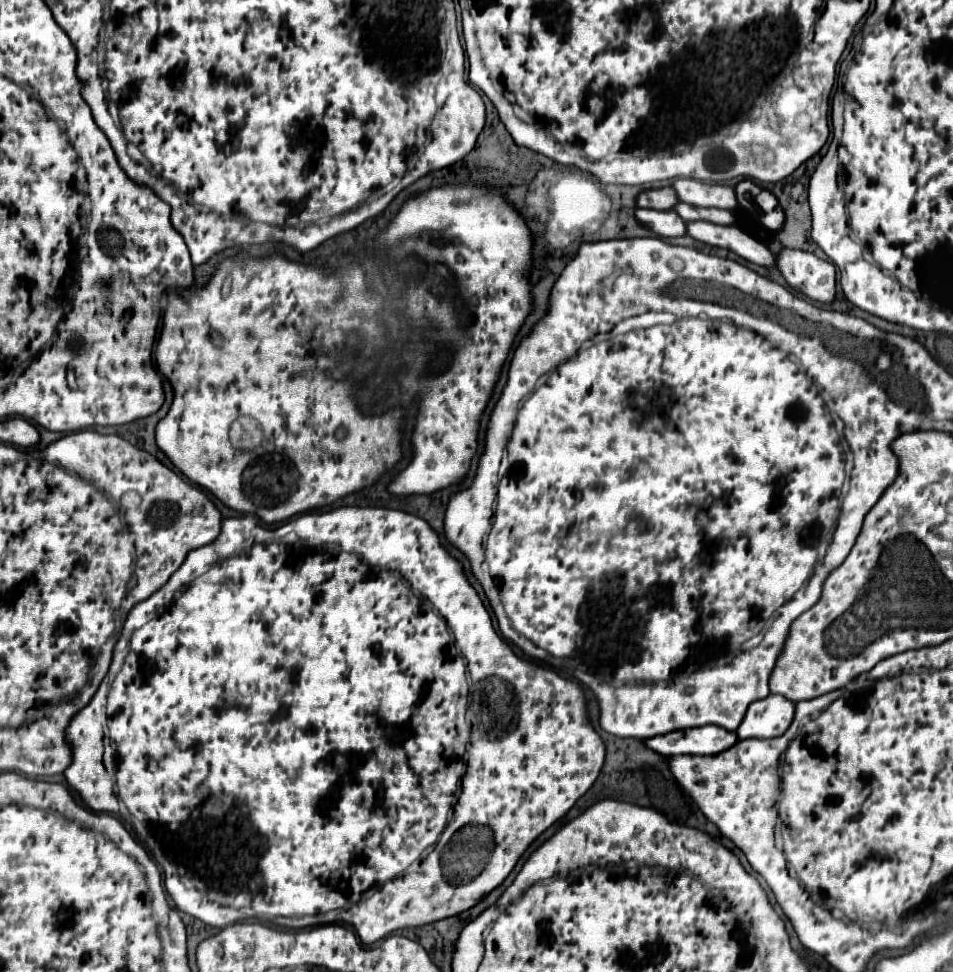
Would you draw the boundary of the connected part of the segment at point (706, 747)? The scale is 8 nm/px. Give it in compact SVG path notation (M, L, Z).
M701 726L697 730L679 730L673 734L665 734L665 738L649 738L645 744L663 754L663 756L679 756L679 754L721 754L729 750L737 742L737 734L729 730L721 730L721 726Z

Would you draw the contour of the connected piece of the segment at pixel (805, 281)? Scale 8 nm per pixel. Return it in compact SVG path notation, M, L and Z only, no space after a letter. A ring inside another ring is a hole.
M783 250L777 268L791 288L823 304L835 300L835 266L803 250Z

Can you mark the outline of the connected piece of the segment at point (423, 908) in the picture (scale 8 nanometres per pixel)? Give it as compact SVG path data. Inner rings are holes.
M372 505L372 506L363 506L363 507L361 507L361 506L341 506L341 508L335 508L335 510L329 510L329 512L323 512L323 514L303 514L303 516L297 516L297 518L295 518L295 520L291 520L291 522L287 522L287 524L283 524L283 525L282 525L282 526L281 526L281 528L277 528L277 529L274 529L274 530L271 530L271 529L269 529L269 528L267 528L267 529L266 529L266 528L265 528L265 527L264 527L264 526L263 526L263 525L261 525L261 524L260 524L260 523L259 523L259 521L258 521L258 519L257 519L257 518L256 518L256 517L254 517L254 516L237 516L237 517L233 517L233 518L225 518L225 520L223 520L223 524L221 524L221 534L219 534L219 536L217 536L217 538L215 538L215 540L213 540L213 542L211 542L211 544L207 544L207 546L201 546L201 548L197 548L197 550L191 550L191 552L189 552L189 554L187 554L187 558L185 558L185 562L183 562L183 564L181 564L181 568L179 568L179 570L177 570L177 572L175 572L175 574L173 574L173 576L171 576L171 578L169 578L169 582L167 582L167 584L165 584L165 586L163 586L163 588L161 588L161 589L159 589L159 590L158 590L158 591L157 591L157 592L155 592L155 593L154 593L154 594L153 594L153 595L151 595L151 596L150 596L150 597L149 597L149 598L148 598L148 599L147 599L147 600L145 600L145 601L143 601L143 602L141 602L141 603L138 603L138 604L137 604L137 605L136 605L136 606L134 606L134 607L133 607L133 609L132 609L132 610L131 610L131 611L130 611L130 612L129 612L129 613L128 613L128 614L127 614L127 620L125 620L125 624L123 624L123 630L121 630L121 636L119 636L119 640L117 640L117 644L115 644L115 648L113 648L113 660L111 660L111 664L110 664L110 667L109 667L109 672L108 672L108 674L107 674L107 676L106 676L106 677L105 677L105 678L104 678L104 679L103 679L103 681L102 681L102 683L101 683L101 686L99 686L99 690L97 690L97 692L95 692L95 696L93 696L93 698L91 698L91 702L89 702L89 704L87 704L87 706L85 706L85 708L81 708L81 710L79 710L79 712L77 712L77 714L75 714L75 716L73 716L73 722L71 722L71 726L69 726L69 728L67 728L67 730L69 730L69 732L67 732L67 740L69 740L69 744L71 744L71 754L73 754L73 756L71 756L71 764L69 764L69 768L67 768L67 770L65 770L65 772L63 772L63 774L65 774L65 778L67 778L67 782L69 782L69 786L71 786L71 788L73 788L73 790L75 790L75 792L77 792L77 794L79 794L79 796L81 796L81 800L83 800L83 804L85 804L85 806L89 806L89 808L91 808L91 810L93 810L93 812L105 812L105 814L117 814L117 810L119 810L119 800L117 800L117 796L115 796L115 792L113 792L113 780L111 780L111 778L109 778L109 776L107 776L107 770L105 770L105 766L103 766L103 730L105 730L105 725L106 725L106 722L107 722L107 726L109 726L109 730L111 730L111 744L113 744L113 748L115 748L115 762L117 762L117 774L115 774L115 780L117 780L117 786L119 786L119 790L117 790L117 792L119 792L119 796L121 796L121 800L123 800L123 804L125 804L125 808L127 808L127 810L129 810L129 814L131 814L131 816L133 816L133 820L135 820L135 826L141 826L141 834L143 834L143 836L139 836L139 840L141 840L141 844L145 844L145 846L147 846L147 848L149 848L149 852L151 852L151 856L155 856L155 862L157 862L157 864L159 864L159 866L161 866L161 868L163 868L163 874L165 874L165 888L167 888L167 892L169 892L169 894L171 894L171 898L173 898L173 900L175 900L175 906L177 906L177 908L179 908L179 910L183 910L183 912L187 912L187 914L189 914L189 916L193 916L193 918L197 918L197 920L201 920L201 922L205 922L205 924L209 924L209 926L213 926L213 928L225 928L225 926L229 926L229 924L233 924L233 922L237 922L237 920L245 920L245 918L247 918L247 916L249 916L249 914L245 914L245 912L241 912L241 910L239 910L239 908L249 908L249 910L251 910L251 912L253 912L253 916L257 916L257 918L263 918L263 920L265 920L265 918L267 918L267 920L273 920L273 918L289 918L289 920L295 920L295 922L289 922L289 924L297 924L297 926L291 926L291 928L305 928L305 926L309 926L309 924L313 924L313 926L317 926L317 924L331 924L331 922L347 922L347 924L351 924L351 926L353 926L353 928L355 928L355 932L357 932L357 934L359 934L359 940L361 940L361 942L363 942L363 944L373 944L373 942L377 942L377 940L381 940L381 938L385 938L385 936L387 936L387 934L389 934L389 932L393 932L393 930L399 930L399 928L417 928L417 926L425 926L425 924L431 924L431 922L437 922L437 920L443 920L443 918L449 918L449 916L457 916L457 914L461 914L461 912L465 912L465 910L469 910L469 908L473 908L473 906L475 906L475 904L477 904L477 902L479 902L479 900L481 900L481 898L485 898L485 896L487 896L487 894L489 894L489 892L491 892L491 890L493 890L493 888L497 888L497 886L499 886L499 884L501 884L501 882L503 882L503 880L505 880L505 878L507 878L507 876L509 876L509 874L511 874L511 870L513 870L513 868L515 868L515 864L517 864L517 860L519 860L519 858L521 858L521 856L523 856L523 852L525 852L525 850L527 850L527 848L529 848L529 844L531 844L531 842L533 842L533 840L535 840L535 838L537 838L537 836L539 836L539 834L543 834L543 832L545 832L545 830L547 830L547 828L549 828L549 826L551 826L551 824L555 824L555 822L557 822L557 820L559 820L559 818L563 818L563 816L565 816L565 814L567 814L567 812L569 812L569 808L571 808L571 806L573 806L573 804L575 804L575 802L577 802L577 800L579 800L579 798L581 798L581 796L583 796L583 794L585 794L585 792L587 792L587 790L589 790L589 788L591 788L591 786L593 786L593 782L595 782L595 780L597 780L597 776L599 776L599 772L601 772L601 766L603 766L603 760L605 760L605 744L603 744L603 740L601 740L601 736L599 736L599 734L597 734L597 732L595 732L595 728L593 728L593 724L591 724L591 718L589 718L589 714L587 714L587 700L585 700L585 694L583 694L583 688L581 688L581 686L579 686L579 684L577 684L577 682L575 682L575 680L567 680L567 678L561 678L561 676L559 676L559 674L557 674L557 672L555 672L555 670L551 670L551 668L549 668L549 666L543 666L543 664L539 664L539 662L535 662L535 660L527 660L527 658L519 658L519 656L517 656L517 654L515 654L515 652L513 652L513 650L511 650L511 646L509 646L509 644L507 644L507 642L505 642L505 640L501 640L501 636L499 636L499 634L497 634L497 632L495 632L495 630L493 630L493 624L491 624L491 616L489 616L489 612L487 612L487 608L485 608L485 606L483 606L483 600L481 600L481 596L479 596L479 594L477 594L477 590L475 590L475 588L473 588L473 586L471 586L471 584L469 584L469 580L467 580L467 576L465 576L465 570L463 570L463 566L461 566L461 564L459 564L459 562L457 562L457 558L453 558L453 556L451 556L451 554L449 554L449 552L447 552L447 550L445 550L445 546L443 546L443 544L441 544L441 540L439 540L439 534L437 534L437 532L435 532L435 530L433 530L433 528L431 528L431 526L429 526L429 524L427 524L427 522L425 522L425 520L423 520L423 518L417 518L417 516L413 516L413 514L405 514L405 512L401 512L401 510L399 510L399 509L391 509L391 508L386 508L386 507L379 507L379 506L373 506L373 505ZM287 534L295 534L295 536L297 536L297 538L295 538L295 542L291 542L291 540L289 540L289 544L287 544L287 542L279 542L279 538L285 538L285 536L287 536ZM465 664L467 664L467 672L468 672L468 673L469 673L469 675L471 675L471 680L473 680L473 686L471 686L471 702L469 702L469 718L471 718L471 724L473 724L473 726L471 726L471 727L470 727L470 724L468 724L468 722L467 722L467 720L466 720L466 712L467 712L467 678L465 678ZM461 776L463 776L463 784L461 784L461 794L459 794L459 800L457 800L457 804L455 804L455 792L457 792L457 784L459 784L459 780L461 780ZM467 826L487 826L487 828L489 828L489 830L491 830L491 836L493 836L493 842L489 842L489 844L487 844L487 846L485 846L485 844L483 844L483 846L481 846L481 844L477 844L477 840L471 840L471 834L467 834L467 832L463 832L463 828L467 828ZM429 846L435 846L435 848L433 848L433 850L431 850L431 852L429 852L429 856L427 856L427 858L425 858L425 860L423 860L423 862L421 862L421 870L419 870L419 872L415 872L415 874L403 874L403 872L405 872L405 870L407 870L407 868L409 868L409 866L411 866L411 864L413 864L413 862L415 862L415 860L417 860L417 858L419 858L419 856L421 856L421 852L423 852L423 850L427 850L427 848L429 848Z

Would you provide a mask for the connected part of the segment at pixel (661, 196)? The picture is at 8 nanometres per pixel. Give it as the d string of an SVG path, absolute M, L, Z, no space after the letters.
M673 186L667 188L659 188L659 190L647 190L643 194L639 194L637 198L639 208L653 208L653 210L673 210L679 204L677 192L673 190Z

